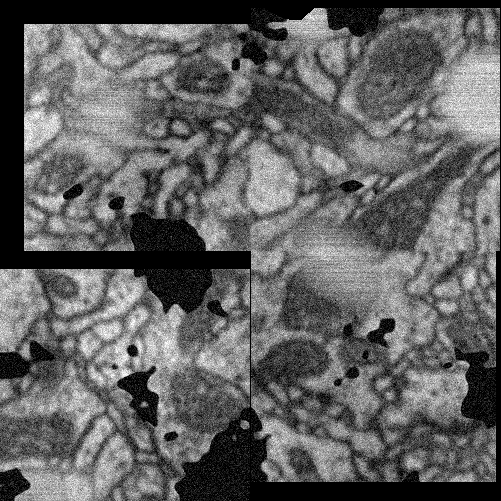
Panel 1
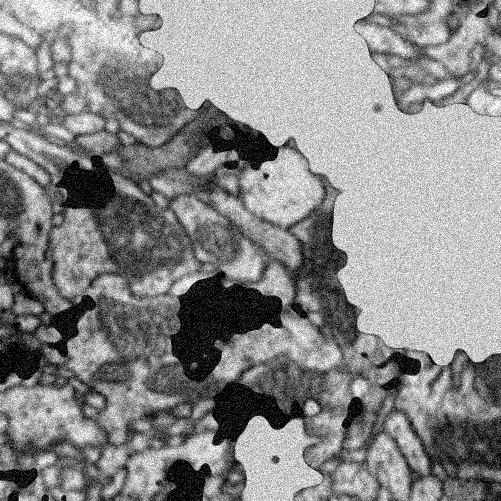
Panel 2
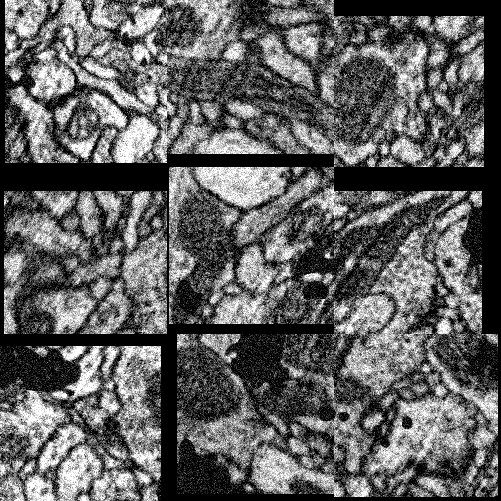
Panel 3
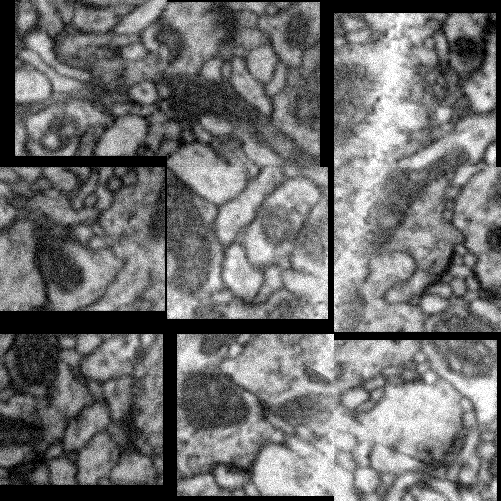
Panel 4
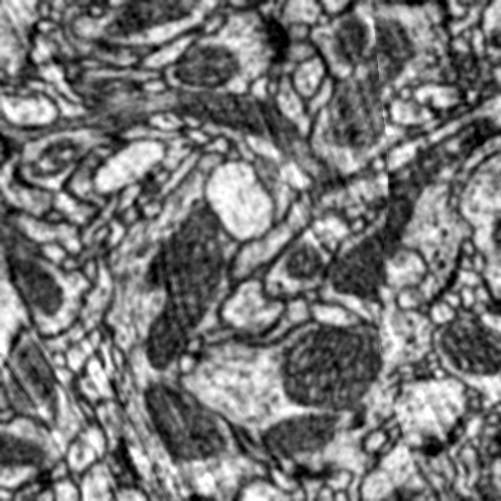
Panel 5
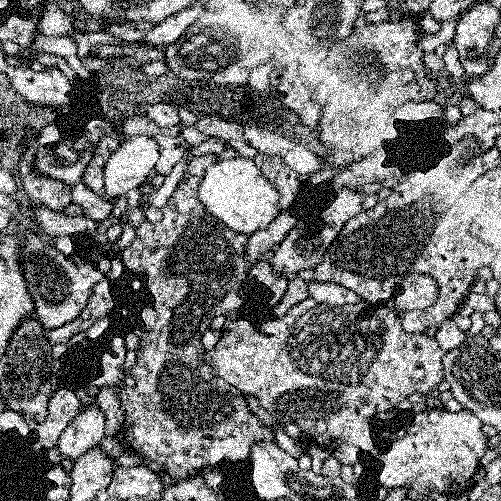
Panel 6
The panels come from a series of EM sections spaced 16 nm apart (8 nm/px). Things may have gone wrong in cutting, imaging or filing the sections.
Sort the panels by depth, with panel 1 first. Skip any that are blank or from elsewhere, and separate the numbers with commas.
1, 2, 3, 4, 5, 6

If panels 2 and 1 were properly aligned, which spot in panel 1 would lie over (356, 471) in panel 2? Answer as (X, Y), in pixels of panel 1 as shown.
(143, 471)

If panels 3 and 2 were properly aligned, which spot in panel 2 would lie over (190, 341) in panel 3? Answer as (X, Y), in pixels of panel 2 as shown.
(349, 359)

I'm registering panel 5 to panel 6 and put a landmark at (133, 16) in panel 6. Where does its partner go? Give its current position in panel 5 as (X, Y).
(128, 44)

